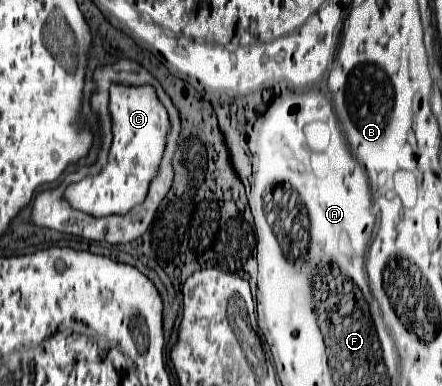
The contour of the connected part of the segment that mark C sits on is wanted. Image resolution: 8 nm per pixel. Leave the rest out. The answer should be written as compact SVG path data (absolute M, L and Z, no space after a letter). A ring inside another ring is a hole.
M112 85L110 113L112 113L112 131L114 131L114 141L108 157L110 165L102 169L102 175L86 177L80 183L74 183L66 189L66 199L76 209L94 217L104 217L114 213L124 215L130 211L130 207L142 203L146 197L146 189L156 175L166 145L168 115L162 103L158 101L158 97L154 95L152 87ZM102 177L104 177L104 185L102 185Z

